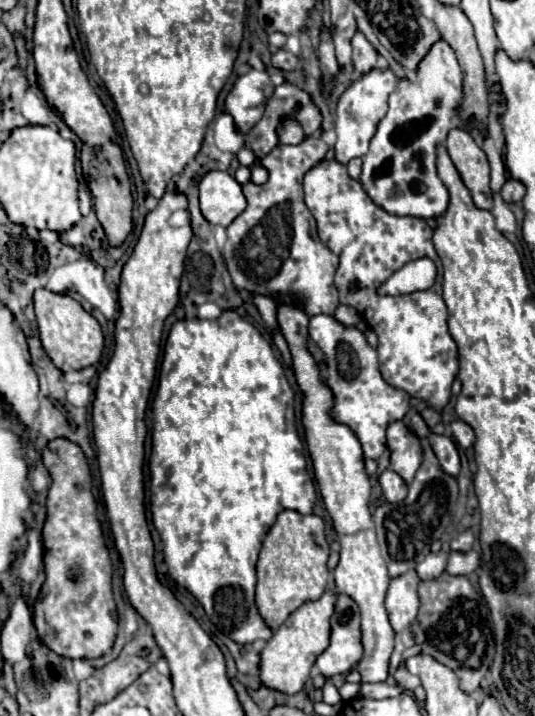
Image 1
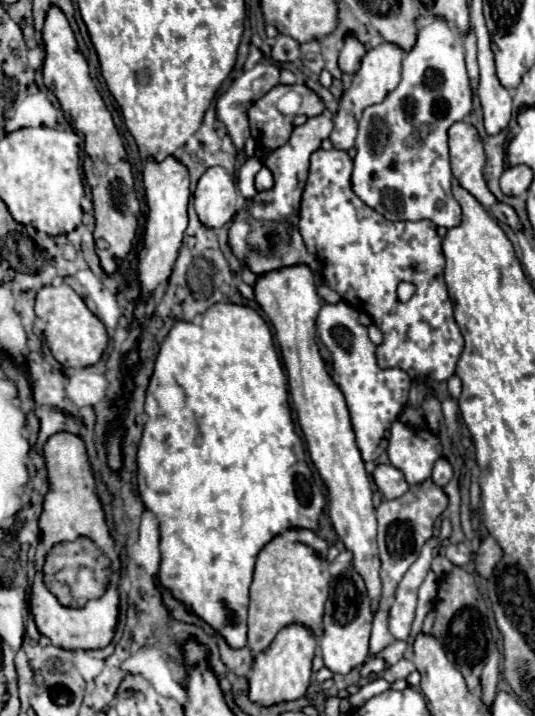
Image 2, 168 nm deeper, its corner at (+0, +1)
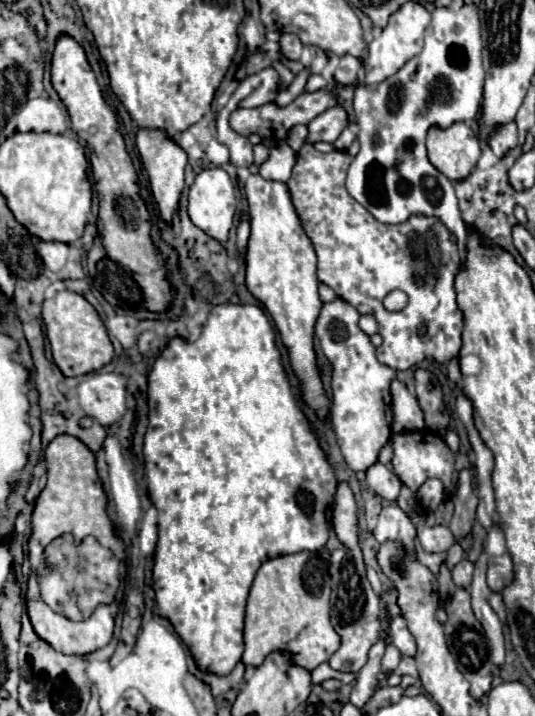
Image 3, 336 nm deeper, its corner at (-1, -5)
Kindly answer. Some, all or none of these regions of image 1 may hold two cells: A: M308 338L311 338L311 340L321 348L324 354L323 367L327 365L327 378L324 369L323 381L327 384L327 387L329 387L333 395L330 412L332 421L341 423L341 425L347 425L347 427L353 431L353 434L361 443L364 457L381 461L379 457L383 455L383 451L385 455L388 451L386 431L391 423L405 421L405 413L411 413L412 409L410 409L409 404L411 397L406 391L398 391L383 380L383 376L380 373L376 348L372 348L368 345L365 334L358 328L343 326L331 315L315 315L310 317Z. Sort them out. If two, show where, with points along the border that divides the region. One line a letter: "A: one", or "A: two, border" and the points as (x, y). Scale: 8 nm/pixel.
A: one

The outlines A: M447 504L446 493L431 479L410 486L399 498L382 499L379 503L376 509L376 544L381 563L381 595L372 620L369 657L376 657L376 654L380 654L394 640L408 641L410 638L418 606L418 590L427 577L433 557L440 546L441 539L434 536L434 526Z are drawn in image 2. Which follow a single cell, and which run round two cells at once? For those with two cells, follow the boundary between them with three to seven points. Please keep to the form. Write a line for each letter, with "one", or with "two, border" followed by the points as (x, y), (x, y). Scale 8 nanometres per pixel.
A: two, border (433, 536), (421, 547), (417, 558), (396, 587), (387, 616), (388, 629), (396, 639)

